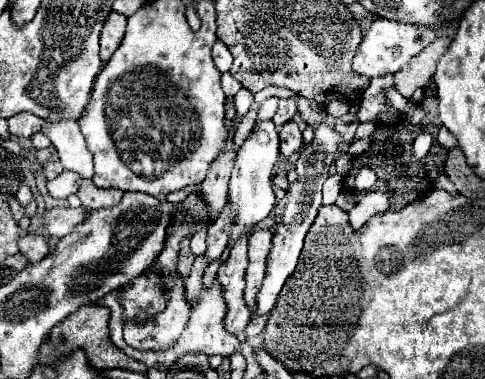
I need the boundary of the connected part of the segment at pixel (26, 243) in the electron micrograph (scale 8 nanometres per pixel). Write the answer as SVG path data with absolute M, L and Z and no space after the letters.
M30 233L24 235L24 237L20 237L18 249L20 249L20 253L28 259L28 263L36 263L36 261L44 259L44 257L48 255L48 251L50 251L46 237L30 235Z

